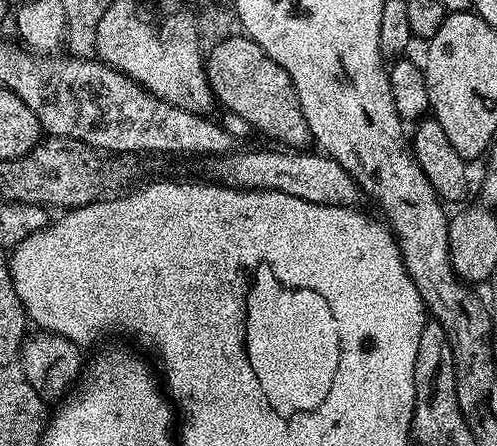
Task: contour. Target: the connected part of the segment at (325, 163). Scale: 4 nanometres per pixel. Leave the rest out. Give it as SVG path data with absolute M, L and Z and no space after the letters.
M271 147L275 149L251 149L248 153L241 153L242 151L235 151L230 155L220 156L214 163L215 165L215 177L216 182L230 185L233 189L268 189L269 191L281 191L285 195L293 195L297 199L305 199L309 203L321 203L322 205L345 205L348 207L358 206L361 198L361 190L357 182L355 182L349 175L349 171L345 171L345 167L341 167L341 163L337 163L332 157L324 155L322 152L314 151L315 153L307 153L311 151L304 151L303 149L289 149L286 147Z

